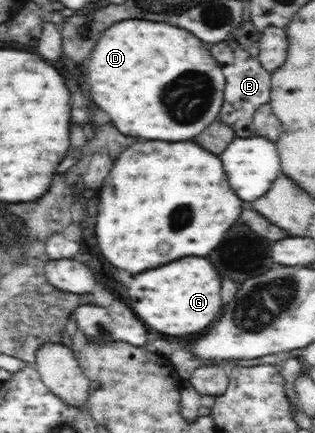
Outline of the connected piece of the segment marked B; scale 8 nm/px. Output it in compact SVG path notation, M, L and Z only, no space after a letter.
M252 19L244 21L243 25L230 35L230 38L208 46L226 78L224 103L217 119L226 126L230 126L236 136L249 138L255 135L253 119L258 107L270 102L272 76L271 72L266 71L260 63L259 39L261 36L258 36Z

